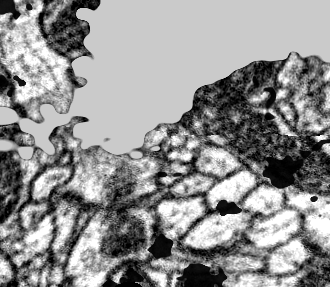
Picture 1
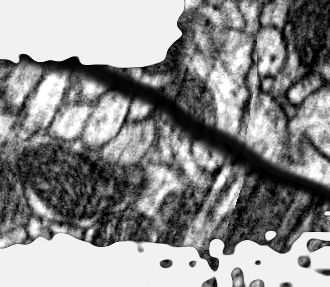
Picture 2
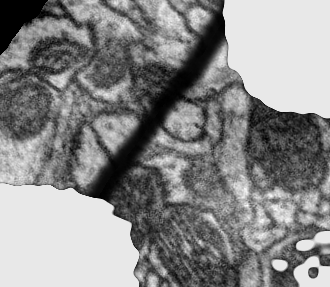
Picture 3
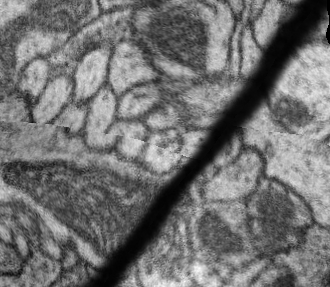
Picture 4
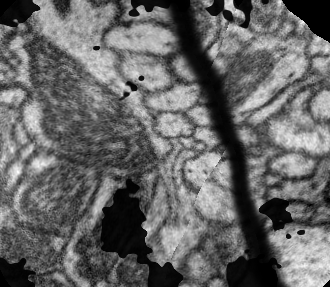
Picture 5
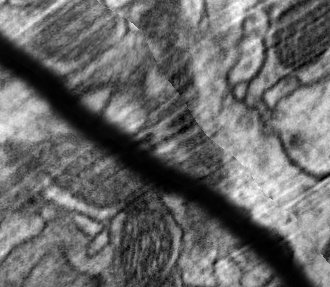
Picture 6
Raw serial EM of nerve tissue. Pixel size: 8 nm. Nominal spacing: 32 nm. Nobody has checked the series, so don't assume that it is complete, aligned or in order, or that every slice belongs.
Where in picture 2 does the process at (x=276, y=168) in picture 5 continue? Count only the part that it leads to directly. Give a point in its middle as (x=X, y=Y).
(x=269, y=48)

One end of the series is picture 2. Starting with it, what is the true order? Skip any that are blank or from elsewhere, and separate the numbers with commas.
2, 3, 6, 1, 4, 5

